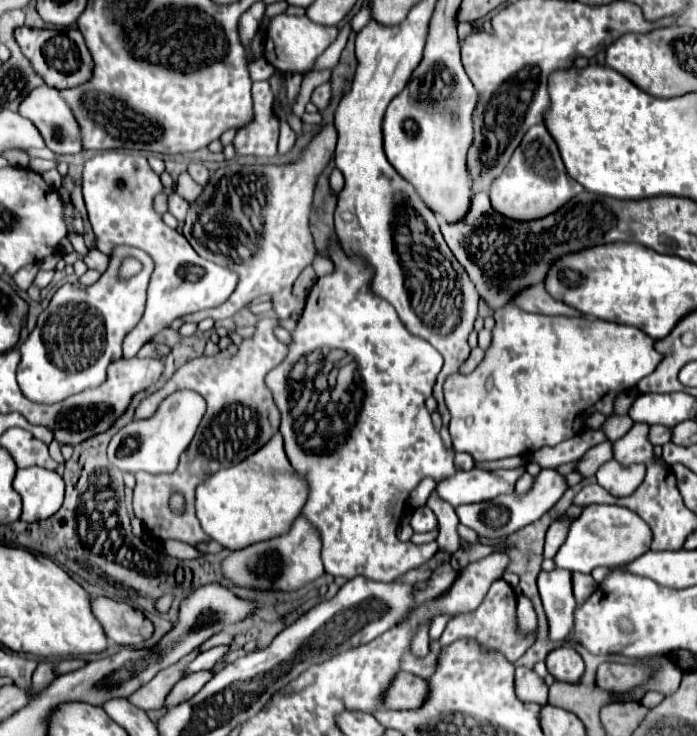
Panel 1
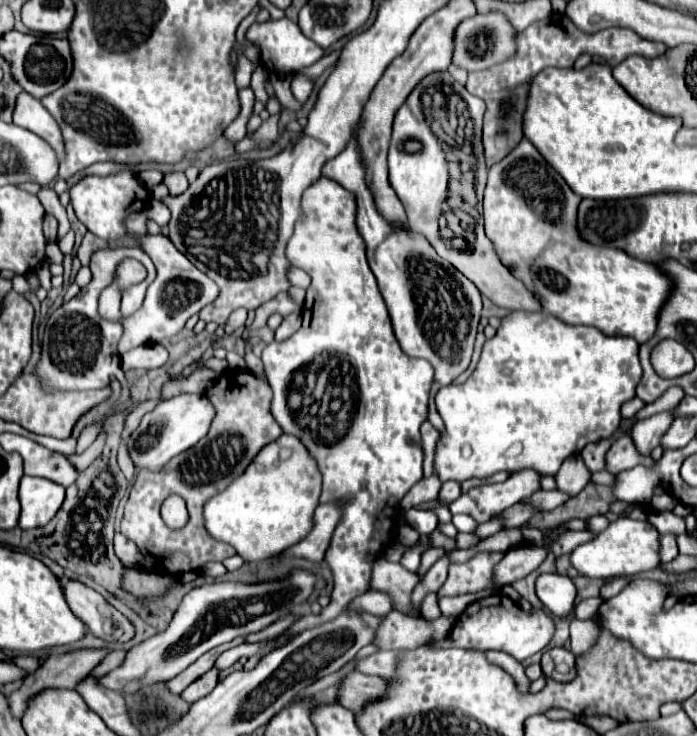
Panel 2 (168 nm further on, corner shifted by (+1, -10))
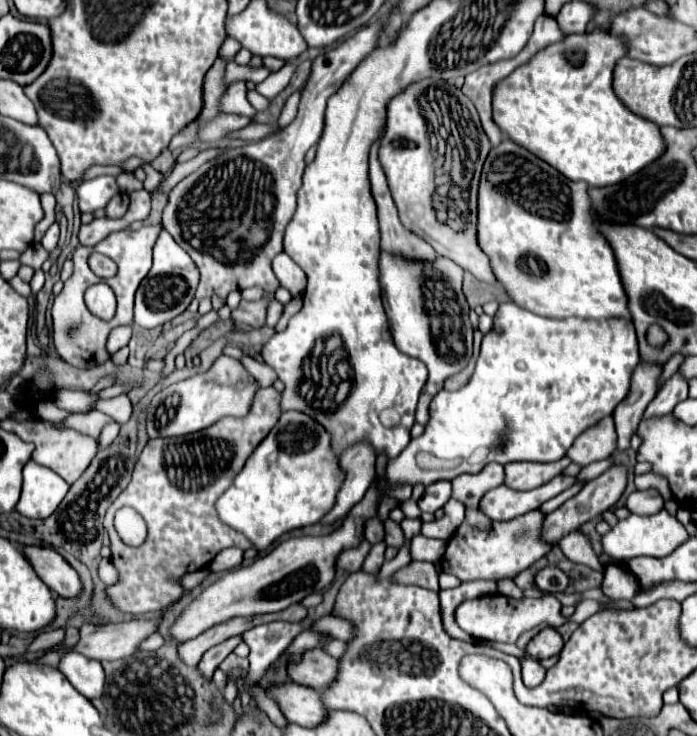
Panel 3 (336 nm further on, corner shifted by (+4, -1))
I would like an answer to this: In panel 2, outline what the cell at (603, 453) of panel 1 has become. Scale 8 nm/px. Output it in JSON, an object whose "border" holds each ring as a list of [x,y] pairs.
{"border":[[[624,436],[620,440],[616,440],[610,450],[606,452],[606,470],[610,474],[618,474],[622,470],[628,470],[628,468],[634,468],[638,464],[642,466],[652,467],[655,461],[649,456],[638,456],[634,454],[634,444],[630,442],[630,436]]]}

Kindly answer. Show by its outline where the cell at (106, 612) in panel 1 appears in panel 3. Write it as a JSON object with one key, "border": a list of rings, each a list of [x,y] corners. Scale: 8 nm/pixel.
{"border":[[[21,545],[21,551],[51,591],[61,597],[75,597],[81,591],[79,575],[57,551],[39,545]]]}

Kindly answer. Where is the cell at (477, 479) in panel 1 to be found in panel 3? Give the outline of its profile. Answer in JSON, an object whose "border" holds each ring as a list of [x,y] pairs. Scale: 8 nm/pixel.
{"border":[[[563,457],[555,463],[511,463],[505,465],[505,485],[511,489],[527,491],[545,485],[555,475],[563,473],[563,469],[571,463],[569,457]]]}

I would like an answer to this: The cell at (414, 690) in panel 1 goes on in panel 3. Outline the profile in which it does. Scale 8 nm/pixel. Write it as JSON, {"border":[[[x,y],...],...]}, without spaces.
{"border":[[[321,649],[305,651],[299,661],[293,661],[293,665],[287,667],[287,675],[291,681],[313,687],[317,691],[323,691],[339,671],[339,661],[333,657],[327,657]]]}

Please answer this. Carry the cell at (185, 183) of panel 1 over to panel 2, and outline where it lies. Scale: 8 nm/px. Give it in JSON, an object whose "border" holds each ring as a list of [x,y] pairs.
{"border":[[[172,172],[172,174],[166,174],[166,176],[170,176],[166,180],[166,186],[170,190],[170,196],[180,196],[180,194],[184,194],[188,190],[190,184],[188,184],[184,172]]]}

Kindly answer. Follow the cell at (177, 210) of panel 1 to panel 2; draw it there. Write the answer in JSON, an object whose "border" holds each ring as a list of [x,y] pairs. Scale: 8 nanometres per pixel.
{"border":[[[156,200],[148,202],[146,214],[150,216],[150,220],[154,220],[156,224],[160,224],[162,228],[166,228],[168,222],[170,222],[170,210],[162,202],[156,202]]]}

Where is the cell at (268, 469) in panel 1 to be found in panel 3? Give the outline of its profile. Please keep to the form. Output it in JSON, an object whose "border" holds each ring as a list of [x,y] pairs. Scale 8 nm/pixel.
{"border":[[[283,411],[277,425],[261,441],[255,453],[247,459],[245,467],[235,477],[233,485],[219,497],[217,513],[225,525],[231,525],[233,529],[241,531],[255,545],[255,549],[249,549],[245,553],[245,557],[255,557],[283,533],[321,521],[323,515],[329,513],[331,507],[335,505],[335,497],[343,483],[343,475],[345,471],[341,469],[339,457],[333,451],[331,433],[323,425],[319,425],[313,417],[307,417],[301,411]]]}

